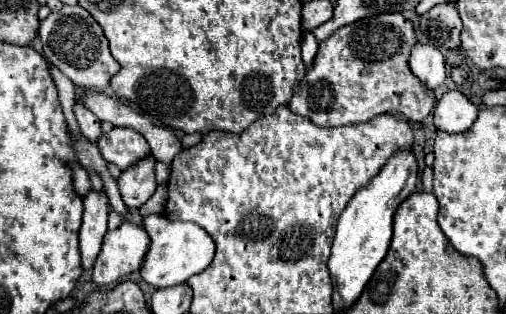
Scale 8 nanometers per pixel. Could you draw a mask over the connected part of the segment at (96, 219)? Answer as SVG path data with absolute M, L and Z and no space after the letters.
M90 191L84 197L84 219L80 231L80 261L82 269L90 269L102 249L102 239L108 231L108 197L106 193Z

